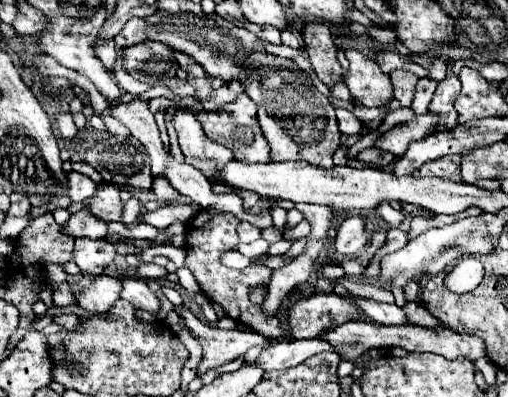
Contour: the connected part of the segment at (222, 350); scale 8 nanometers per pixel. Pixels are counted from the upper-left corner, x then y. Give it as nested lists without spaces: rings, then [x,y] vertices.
[[[177,305],[175,313],[183,317],[185,325],[191,329],[193,337],[203,347],[203,359],[197,365],[197,375],[203,375],[207,369],[225,365],[249,351],[251,347],[265,347],[269,345],[269,339],[255,333],[255,331],[237,331],[237,329],[219,329],[207,323],[201,323],[185,305]]]

